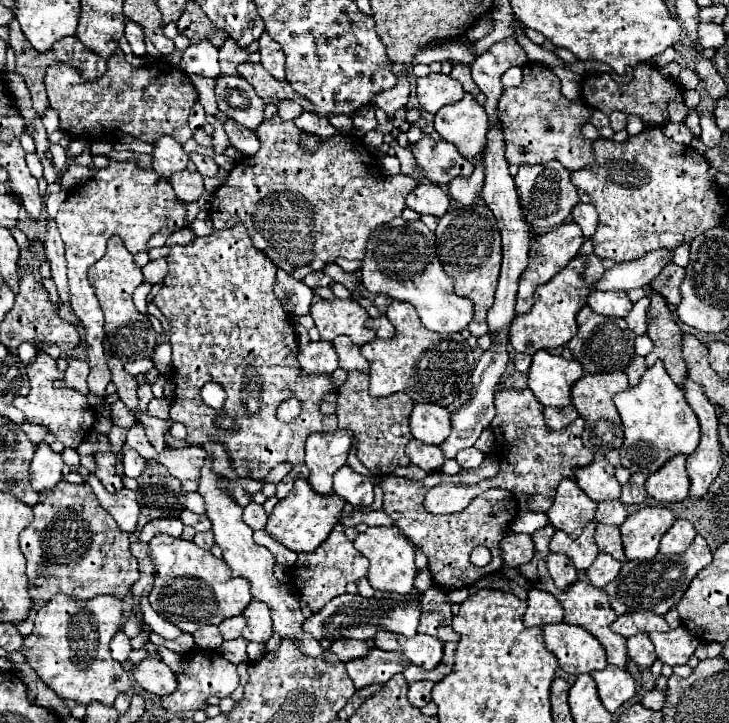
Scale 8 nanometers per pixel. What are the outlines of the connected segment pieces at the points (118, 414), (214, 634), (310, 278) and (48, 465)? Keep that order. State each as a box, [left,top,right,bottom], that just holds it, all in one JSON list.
[[110,400,136,428],[192,626,222,650],[302,272,334,288],[30,442,62,492]]

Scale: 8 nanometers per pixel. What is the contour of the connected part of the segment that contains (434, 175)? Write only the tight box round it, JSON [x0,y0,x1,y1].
[412,136,474,184]

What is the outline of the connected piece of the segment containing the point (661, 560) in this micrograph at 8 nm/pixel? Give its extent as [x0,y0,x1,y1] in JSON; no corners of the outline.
[604,536,712,616]

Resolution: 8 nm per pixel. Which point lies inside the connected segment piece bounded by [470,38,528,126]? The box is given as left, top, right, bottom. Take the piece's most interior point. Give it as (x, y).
(487, 70)

